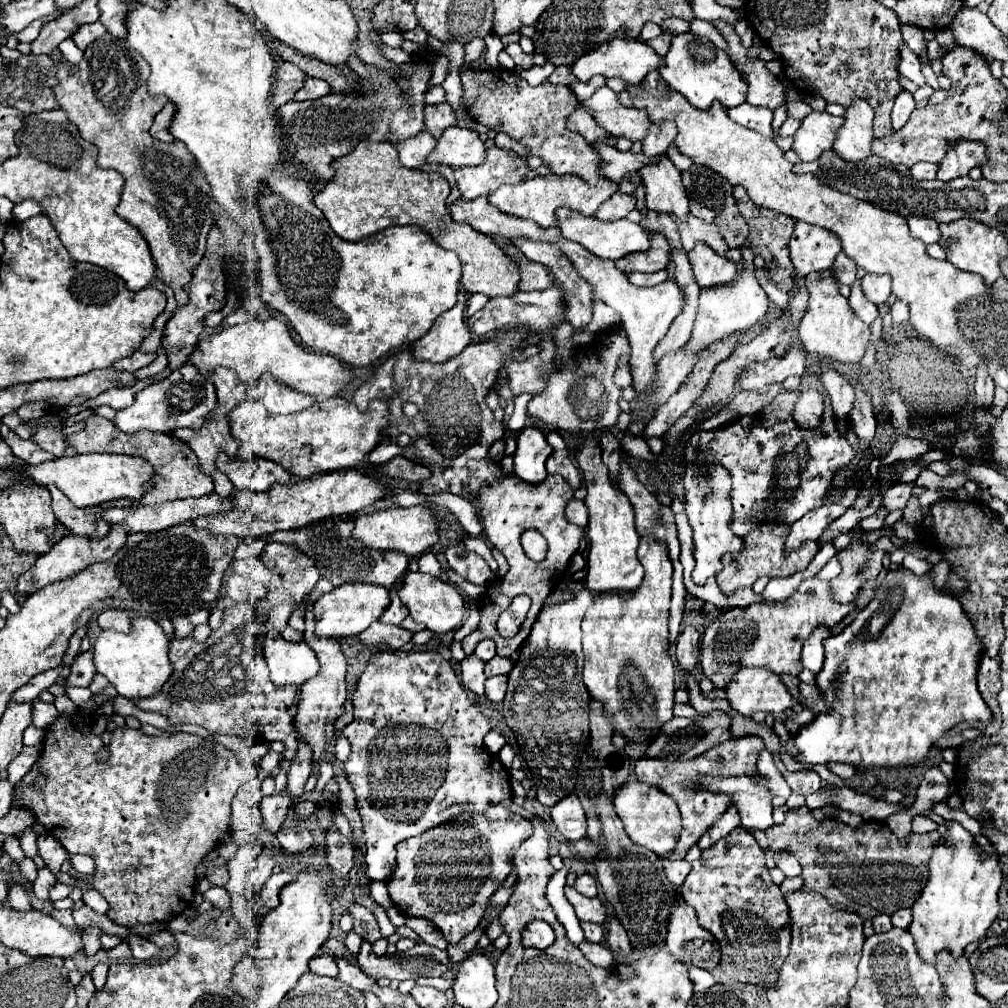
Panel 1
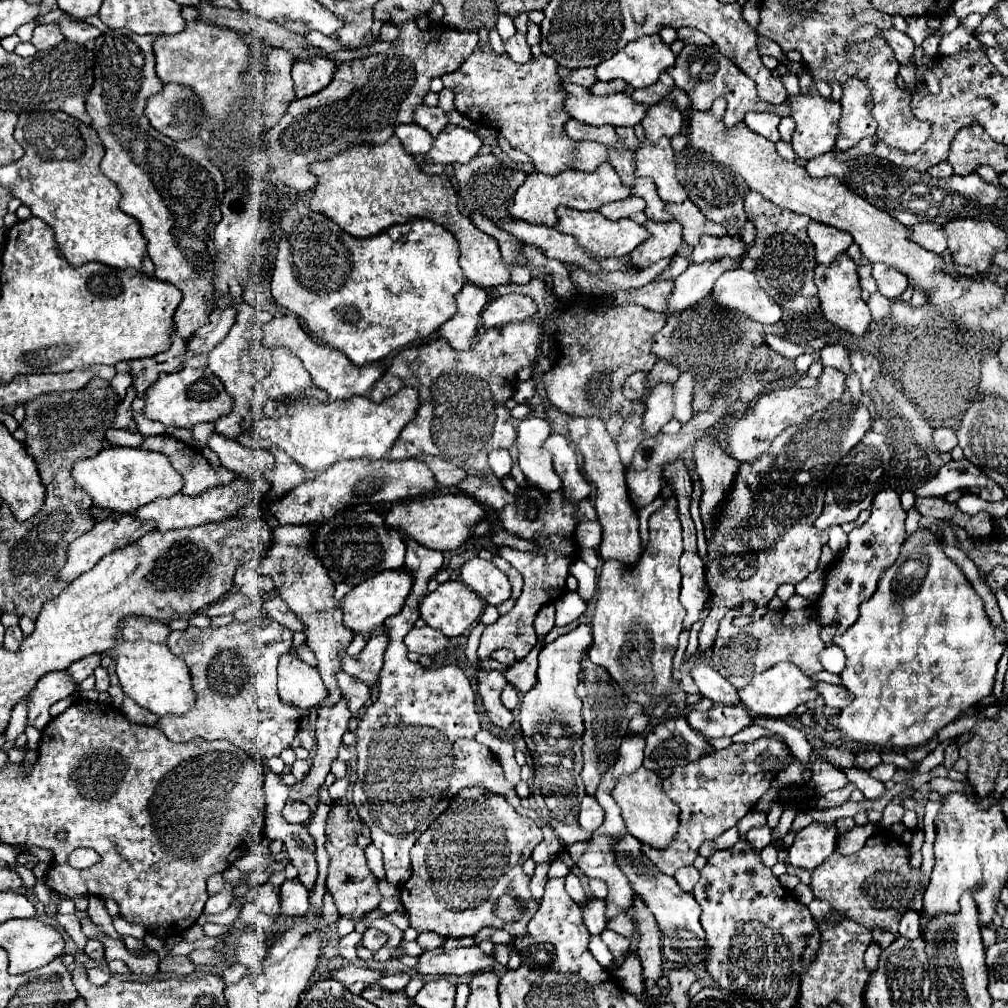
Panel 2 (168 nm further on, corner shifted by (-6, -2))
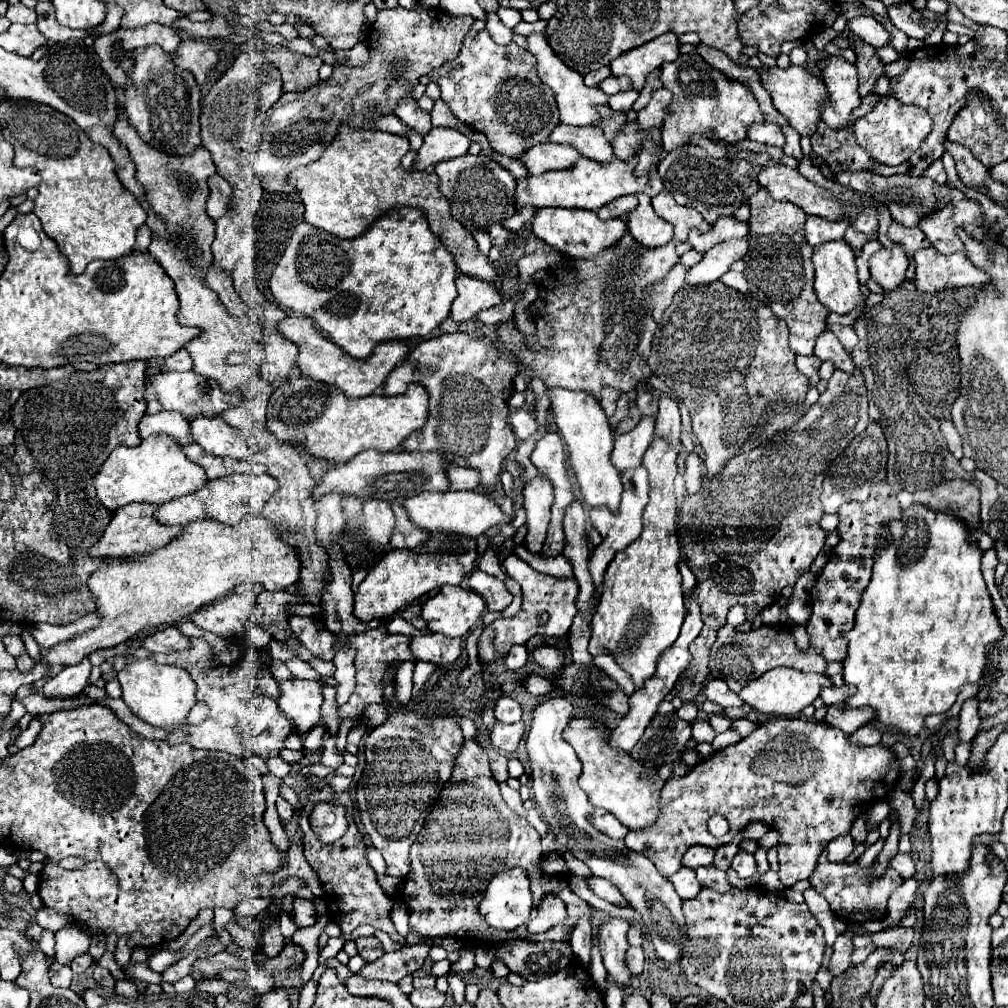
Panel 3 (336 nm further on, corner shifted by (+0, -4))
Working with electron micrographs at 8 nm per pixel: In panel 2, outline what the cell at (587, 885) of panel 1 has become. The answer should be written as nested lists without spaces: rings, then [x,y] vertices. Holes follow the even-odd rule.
[[[590,879],[590,895],[596,897],[596,899],[606,899],[606,893],[608,893],[608,887],[604,881],[600,879]]]

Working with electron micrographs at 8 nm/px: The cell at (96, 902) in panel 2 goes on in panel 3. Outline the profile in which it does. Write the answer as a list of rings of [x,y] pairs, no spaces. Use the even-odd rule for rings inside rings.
[[[147,962],[138,963],[132,966],[128,966],[124,970],[124,974],[134,980],[140,980],[140,981],[146,981],[151,984],[161,984],[162,982],[162,975],[152,971],[148,965]]]

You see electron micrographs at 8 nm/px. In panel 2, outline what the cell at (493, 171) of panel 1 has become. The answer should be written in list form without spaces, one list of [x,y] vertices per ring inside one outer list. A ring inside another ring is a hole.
[[[476,155],[464,165],[454,165],[454,177],[458,179],[458,195],[464,203],[464,207],[472,213],[478,211],[490,221],[500,221],[508,217],[508,205],[514,199],[516,189],[526,179],[524,171],[514,171],[506,163],[502,163],[496,155]]]

